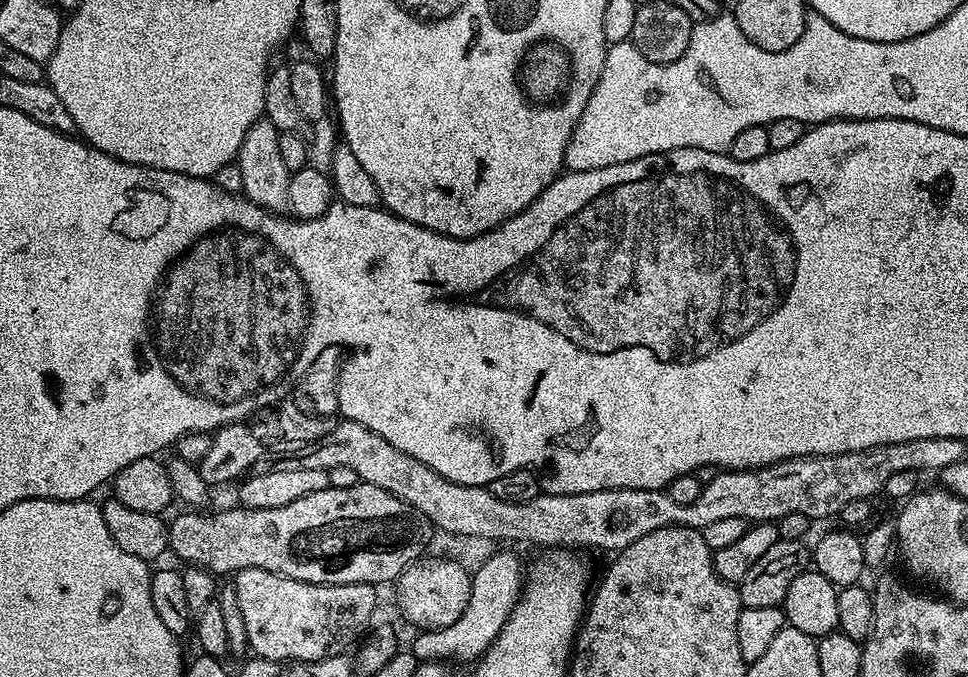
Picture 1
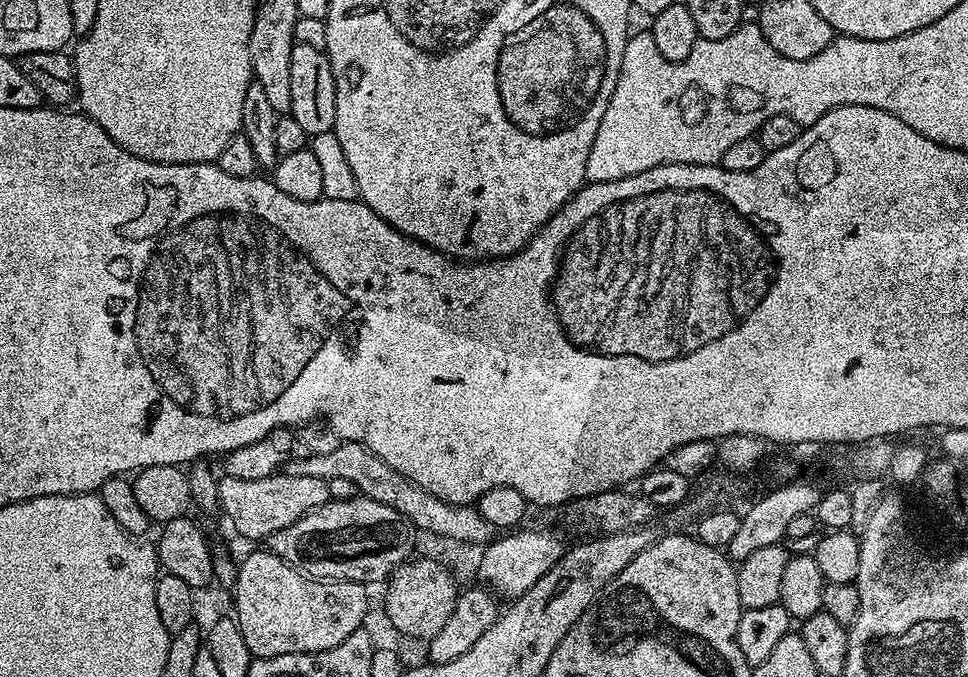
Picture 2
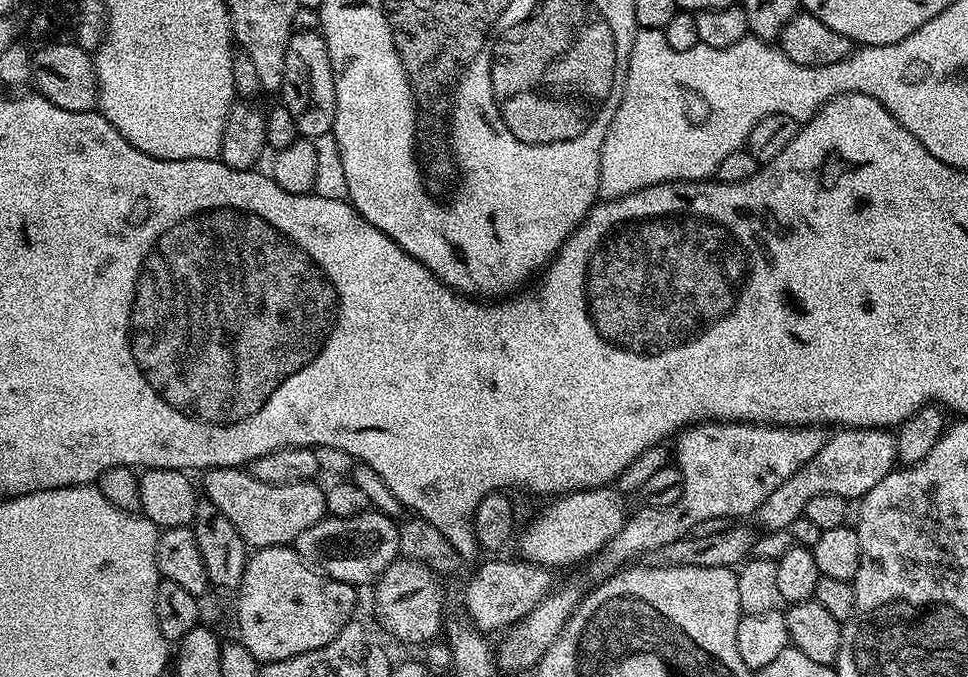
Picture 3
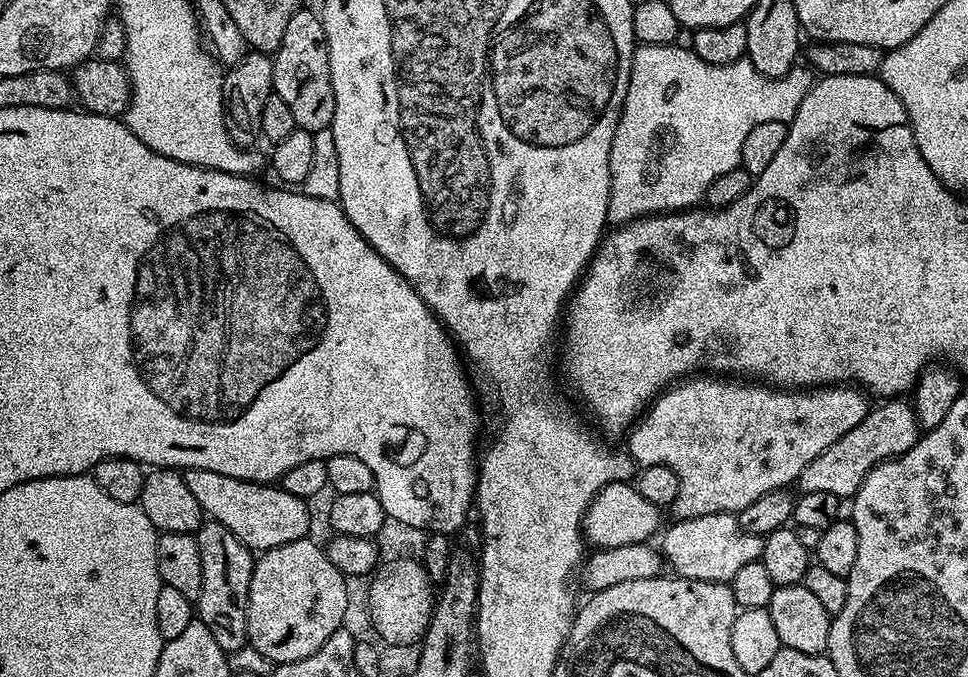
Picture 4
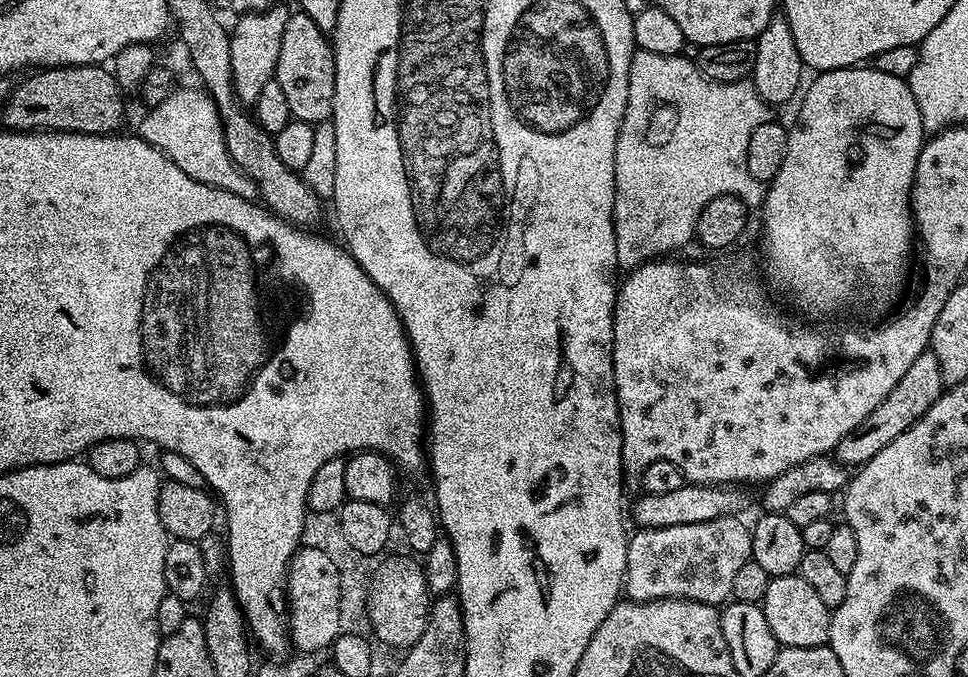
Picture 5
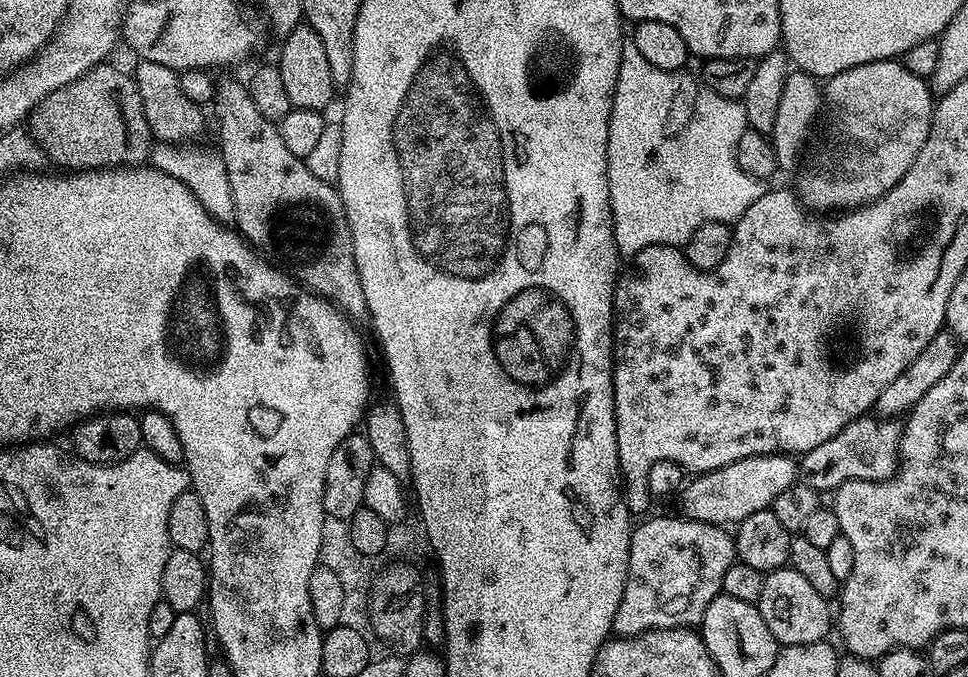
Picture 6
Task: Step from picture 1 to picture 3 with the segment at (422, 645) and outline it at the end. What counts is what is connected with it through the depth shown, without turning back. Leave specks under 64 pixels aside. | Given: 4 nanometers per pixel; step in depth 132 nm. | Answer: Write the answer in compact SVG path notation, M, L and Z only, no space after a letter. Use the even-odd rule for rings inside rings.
M615 487L582 488L557 495L552 504L520 536L519 555L529 564L557 570L567 564L576 564L587 556L603 551L624 528L630 509L624 505L625 497Z

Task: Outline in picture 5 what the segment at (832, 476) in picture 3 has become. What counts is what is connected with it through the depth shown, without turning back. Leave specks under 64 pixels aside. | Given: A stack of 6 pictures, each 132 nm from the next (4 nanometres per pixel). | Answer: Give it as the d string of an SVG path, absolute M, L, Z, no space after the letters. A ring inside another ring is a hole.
M931 350L918 354L914 366L910 366L910 370L902 374L898 386L890 390L886 402L876 407L874 414L870 414L866 422L859 424L850 434L846 434L846 438L842 438L842 442L838 442L834 450L835 459L852 470L870 462L870 458L874 458L878 450L890 446L890 442L894 442L898 434L910 430L910 426L914 426L914 422L918 422L918 418L922 418L922 414L926 414L930 406L934 406L934 402L943 391L945 391L945 386L942 382L942 372L938 370L938 358L934 358Z

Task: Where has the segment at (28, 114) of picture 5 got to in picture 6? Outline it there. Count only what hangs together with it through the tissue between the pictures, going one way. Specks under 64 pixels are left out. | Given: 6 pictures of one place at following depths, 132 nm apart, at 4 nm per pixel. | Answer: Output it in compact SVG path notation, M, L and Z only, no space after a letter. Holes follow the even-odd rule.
M108 62L97 64L95 68L90 69L88 72L82 74L77 80L69 82L68 85L62 86L61 89L54 90L53 93L47 94L46 97L42 98L38 102L36 108L33 108L30 115L26 120L27 131L34 138L40 140L40 144L44 148L51 152L52 156L56 157L60 161L64 161L64 164L73 164L75 168L81 170L91 170L93 168L113 168L115 166L140 166L149 159L152 146L154 143L154 137L150 126L146 122L146 114L142 110L142 98L138 94L138 86L136 85L135 79L131 75L128 76L124 72L119 72L116 68L111 68Z

